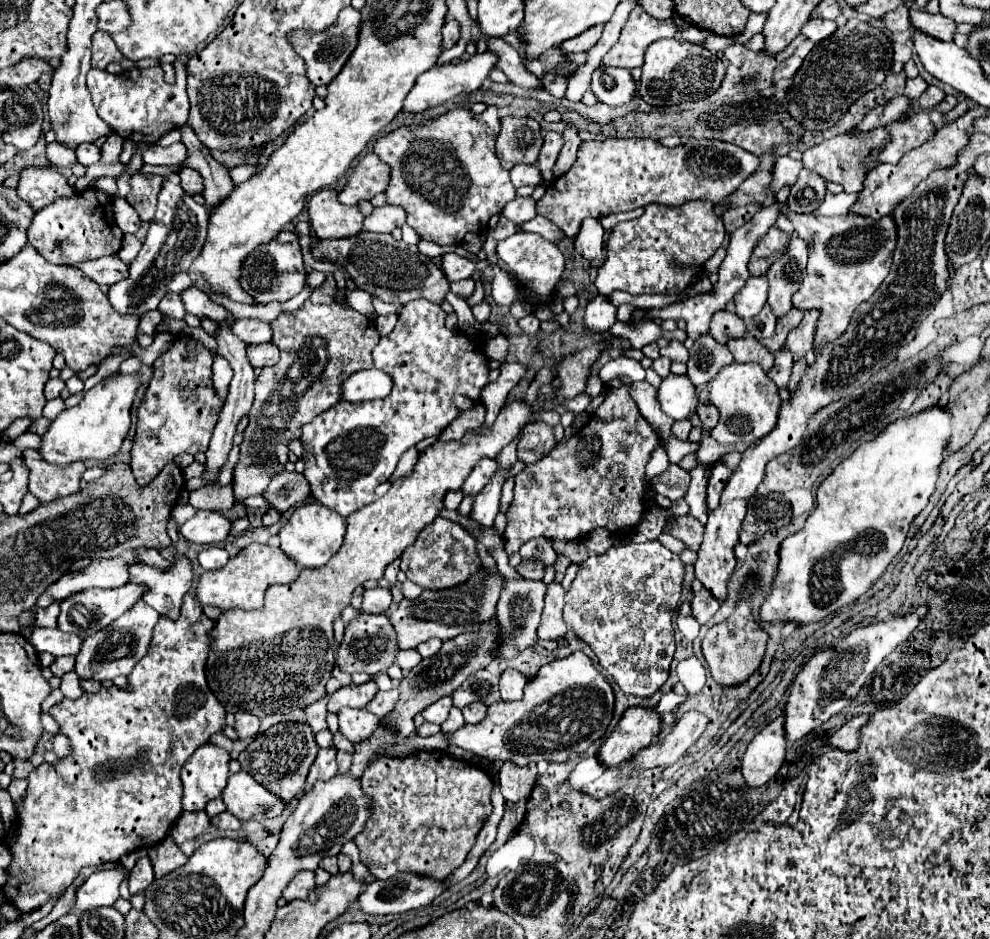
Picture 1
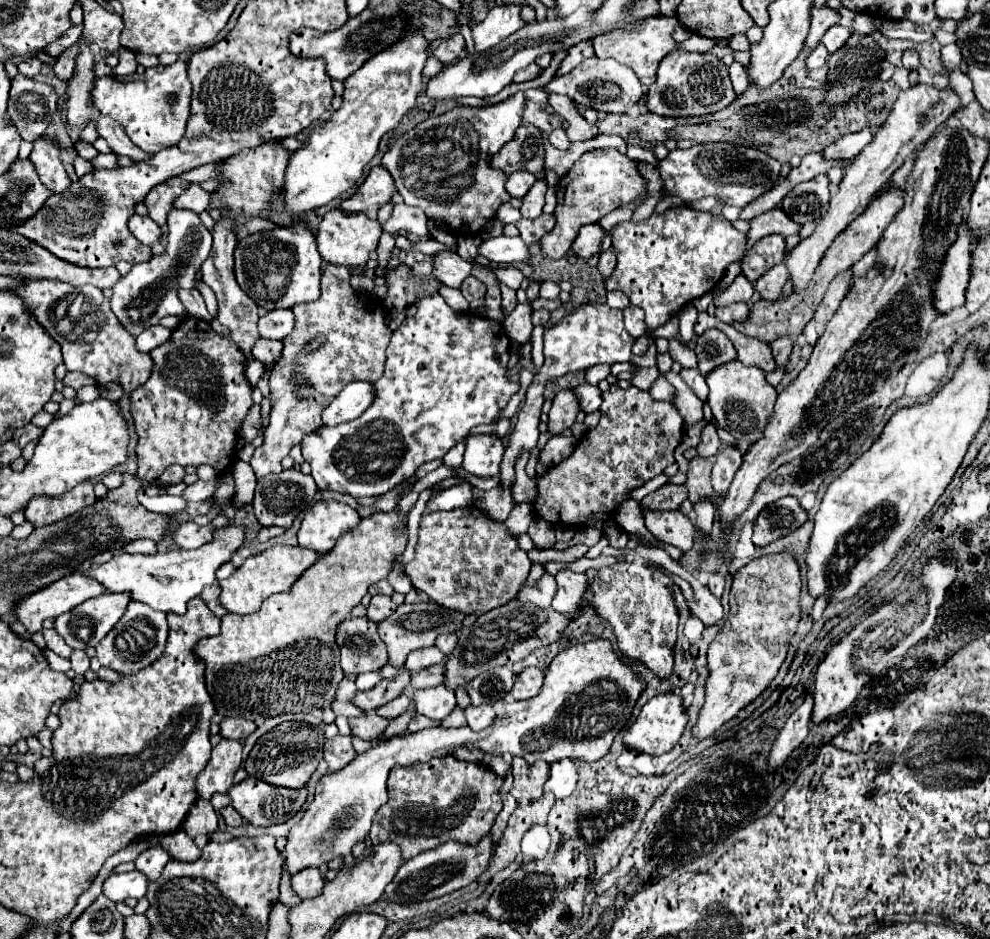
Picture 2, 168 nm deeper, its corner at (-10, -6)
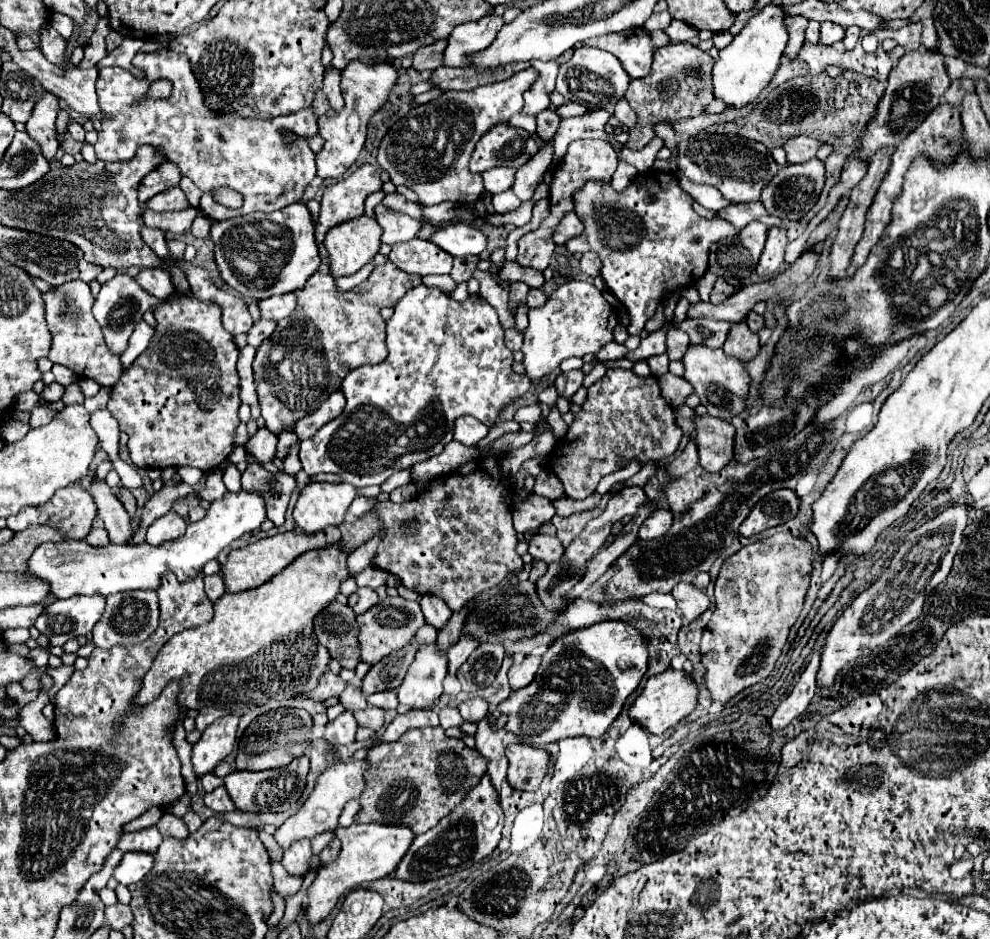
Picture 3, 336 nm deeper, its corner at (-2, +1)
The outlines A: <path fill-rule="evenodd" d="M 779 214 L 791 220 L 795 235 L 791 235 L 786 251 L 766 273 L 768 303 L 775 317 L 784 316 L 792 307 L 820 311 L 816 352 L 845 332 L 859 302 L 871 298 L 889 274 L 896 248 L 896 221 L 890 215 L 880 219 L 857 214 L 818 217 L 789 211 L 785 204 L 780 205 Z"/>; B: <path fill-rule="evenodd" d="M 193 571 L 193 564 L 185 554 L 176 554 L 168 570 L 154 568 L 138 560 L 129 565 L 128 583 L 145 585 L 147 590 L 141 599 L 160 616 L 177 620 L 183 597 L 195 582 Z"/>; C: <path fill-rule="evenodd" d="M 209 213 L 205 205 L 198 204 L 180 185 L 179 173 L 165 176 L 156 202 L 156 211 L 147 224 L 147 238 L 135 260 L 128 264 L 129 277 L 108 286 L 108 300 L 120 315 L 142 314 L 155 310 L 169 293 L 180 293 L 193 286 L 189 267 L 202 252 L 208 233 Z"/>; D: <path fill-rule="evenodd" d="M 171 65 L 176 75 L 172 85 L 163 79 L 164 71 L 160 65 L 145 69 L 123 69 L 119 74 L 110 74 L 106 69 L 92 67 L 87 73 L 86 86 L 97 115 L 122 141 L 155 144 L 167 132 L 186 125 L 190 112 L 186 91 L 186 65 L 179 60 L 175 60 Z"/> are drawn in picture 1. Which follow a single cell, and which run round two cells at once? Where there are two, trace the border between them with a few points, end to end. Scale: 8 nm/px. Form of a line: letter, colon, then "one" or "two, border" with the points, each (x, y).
A: two, border (794, 235), (800, 236), (809, 245), (809, 253), (800, 285), (791, 296), (792, 306)
B: one
C: one
D: one

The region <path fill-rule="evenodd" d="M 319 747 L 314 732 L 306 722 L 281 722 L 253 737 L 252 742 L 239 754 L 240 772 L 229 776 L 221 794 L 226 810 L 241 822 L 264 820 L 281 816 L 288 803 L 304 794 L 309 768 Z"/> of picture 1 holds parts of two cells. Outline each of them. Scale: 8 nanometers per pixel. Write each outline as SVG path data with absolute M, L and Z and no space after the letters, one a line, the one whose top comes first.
M281 722L253 737L252 742L239 754L241 769L248 772L258 784L277 795L278 799L292 803L304 794L309 768L319 747L314 732L306 722Z
M243 769L229 776L220 797L226 810L244 823L249 820L264 822L267 818L281 816L288 805Z

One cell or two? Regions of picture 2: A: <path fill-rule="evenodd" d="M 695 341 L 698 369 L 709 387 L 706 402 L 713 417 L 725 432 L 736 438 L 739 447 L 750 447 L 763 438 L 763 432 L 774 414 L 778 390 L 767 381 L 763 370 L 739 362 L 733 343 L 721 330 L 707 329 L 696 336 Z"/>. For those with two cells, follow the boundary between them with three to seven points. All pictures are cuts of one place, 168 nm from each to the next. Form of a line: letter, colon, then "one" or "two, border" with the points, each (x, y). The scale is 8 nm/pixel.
A: two, border (738, 359), (732, 359), (720, 365), (705, 377)

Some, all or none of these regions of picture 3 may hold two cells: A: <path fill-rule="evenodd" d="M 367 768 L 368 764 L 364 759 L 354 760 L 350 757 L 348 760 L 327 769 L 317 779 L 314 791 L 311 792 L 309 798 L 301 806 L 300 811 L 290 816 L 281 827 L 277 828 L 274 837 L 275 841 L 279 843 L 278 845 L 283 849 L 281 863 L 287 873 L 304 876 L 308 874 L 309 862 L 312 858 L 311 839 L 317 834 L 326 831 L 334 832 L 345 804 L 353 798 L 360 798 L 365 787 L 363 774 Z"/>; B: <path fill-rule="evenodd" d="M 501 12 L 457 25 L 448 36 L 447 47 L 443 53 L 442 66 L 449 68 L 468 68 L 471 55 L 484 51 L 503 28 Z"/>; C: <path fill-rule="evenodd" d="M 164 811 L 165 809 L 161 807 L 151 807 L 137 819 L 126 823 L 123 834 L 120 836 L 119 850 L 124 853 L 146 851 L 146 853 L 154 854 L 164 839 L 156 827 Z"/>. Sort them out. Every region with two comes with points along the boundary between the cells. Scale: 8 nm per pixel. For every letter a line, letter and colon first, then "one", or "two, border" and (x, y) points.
A: two, border (310, 840), (305, 837), (299, 838), (283, 850)
B: one
C: two, border (155, 826), (151, 825), (123, 832)

